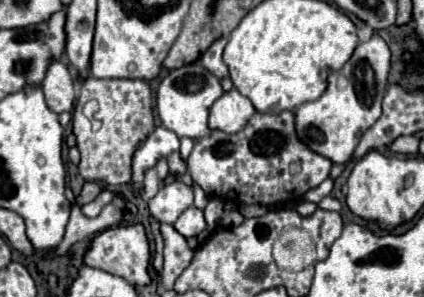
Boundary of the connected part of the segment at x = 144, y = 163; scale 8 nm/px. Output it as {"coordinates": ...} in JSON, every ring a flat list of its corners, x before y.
{"coordinates":[[158,126,146,138,146,142,136,150,134,160,132,160,132,186,136,188,136,192,140,192,144,170,152,168,160,158,166,158,178,148,180,148,180,138,162,126]]}

